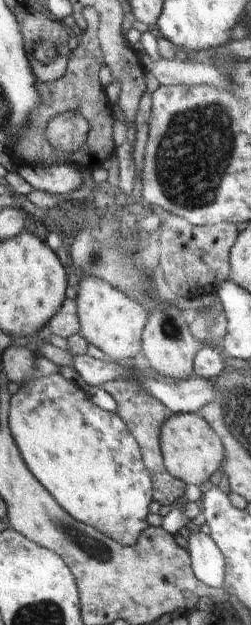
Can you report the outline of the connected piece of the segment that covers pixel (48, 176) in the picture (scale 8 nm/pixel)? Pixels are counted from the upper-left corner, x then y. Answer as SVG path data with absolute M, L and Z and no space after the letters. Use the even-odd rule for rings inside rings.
M21 166L16 170L35 189L49 192L49 194L73 195L84 184L83 173L80 172L79 168L73 168L68 172L60 166L49 168L45 166ZM66 177L67 180L65 180Z

